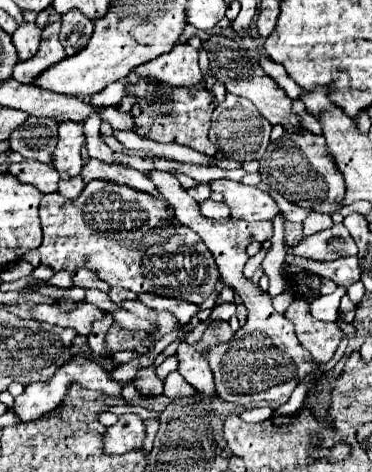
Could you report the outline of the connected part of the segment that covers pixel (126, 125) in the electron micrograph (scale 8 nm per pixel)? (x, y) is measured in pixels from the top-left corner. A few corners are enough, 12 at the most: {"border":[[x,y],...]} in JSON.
{"border":[[118,107],[100,111],[118,131],[134,131],[132,115],[120,113]]}

